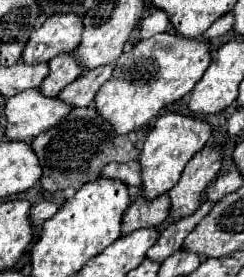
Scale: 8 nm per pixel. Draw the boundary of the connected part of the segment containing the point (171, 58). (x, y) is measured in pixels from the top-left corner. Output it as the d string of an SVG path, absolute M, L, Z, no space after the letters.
M171 32L143 38L131 52L119 56L111 80L105 82L95 96L95 108L113 124L117 134L129 134L131 130L147 126L165 106L191 92L209 64L211 44L203 38L195 40Z

